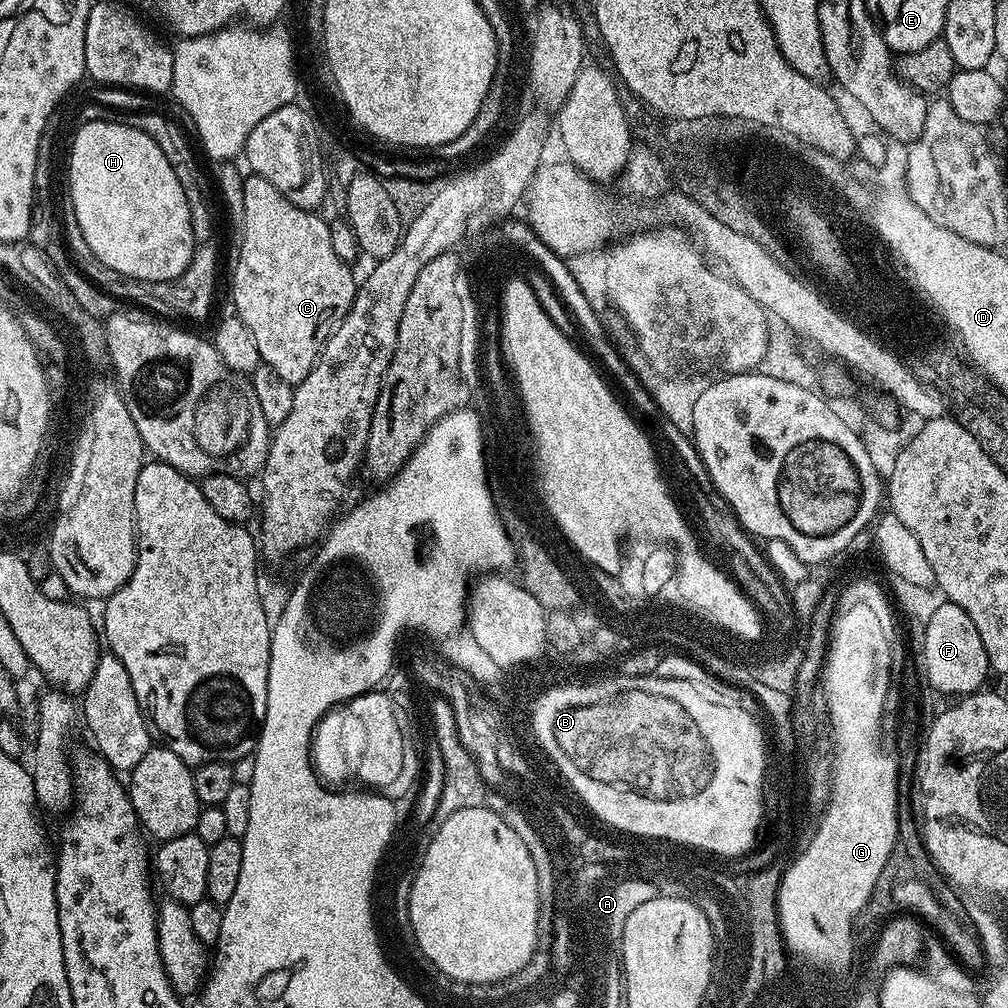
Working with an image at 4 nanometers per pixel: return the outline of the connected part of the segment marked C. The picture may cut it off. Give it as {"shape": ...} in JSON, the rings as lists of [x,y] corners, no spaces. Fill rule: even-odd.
{"shape":[[[249,175],[244,182],[245,192],[245,228],[244,235],[239,241],[240,257],[236,260],[236,269],[232,272],[232,304],[235,315],[240,317],[242,322],[246,322],[246,330],[250,330],[250,334],[254,334],[254,343],[258,346],[258,354],[261,361],[270,366],[270,370],[274,370],[280,377],[286,378],[286,382],[298,385],[302,382],[302,378],[306,378],[306,374],[310,374],[310,370],[316,365],[316,360],[320,356],[320,352],[324,349],[324,344],[336,328],[344,320],[344,316],[350,310],[350,306],[356,297],[358,287],[357,277],[352,277],[352,272],[347,263],[341,261],[330,242],[330,230],[328,229],[329,221],[320,217],[315,211],[308,211],[299,208],[293,202],[287,200],[282,193],[274,186],[270,186],[270,182],[266,182],[266,178],[261,176]]]}

